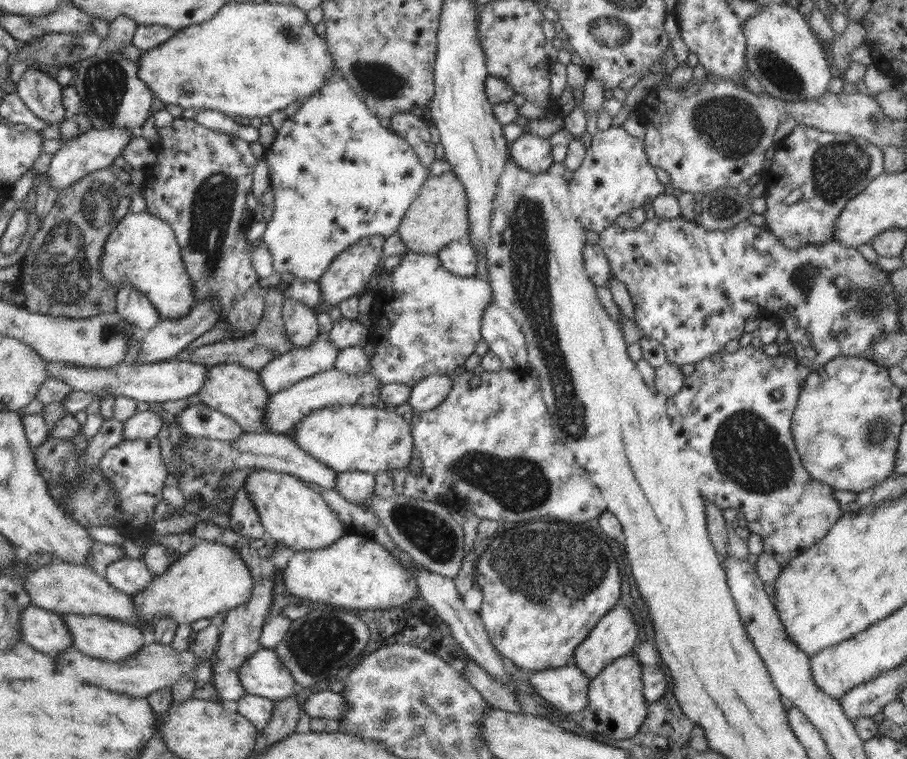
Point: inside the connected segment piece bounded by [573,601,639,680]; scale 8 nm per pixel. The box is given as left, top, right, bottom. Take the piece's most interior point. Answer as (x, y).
(616, 633)

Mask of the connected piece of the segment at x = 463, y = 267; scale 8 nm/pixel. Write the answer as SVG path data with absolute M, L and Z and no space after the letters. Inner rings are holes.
M452 241L437 253L442 266L452 274L472 277L478 270L476 249L469 242Z

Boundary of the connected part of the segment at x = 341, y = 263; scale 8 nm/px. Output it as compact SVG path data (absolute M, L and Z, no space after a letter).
M370 235L360 239L356 244L352 244L336 256L318 280L323 293L323 300L327 305L340 304L342 300L355 295L360 296L366 290L366 285L370 282L372 274L378 270L380 260L383 260L382 250L385 240L386 237Z

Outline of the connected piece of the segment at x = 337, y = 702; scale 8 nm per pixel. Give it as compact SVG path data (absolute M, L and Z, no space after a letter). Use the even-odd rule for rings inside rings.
M326 689L317 694L312 693L304 702L302 709L310 718L331 718L340 722L344 712L348 710L348 705L342 693Z

